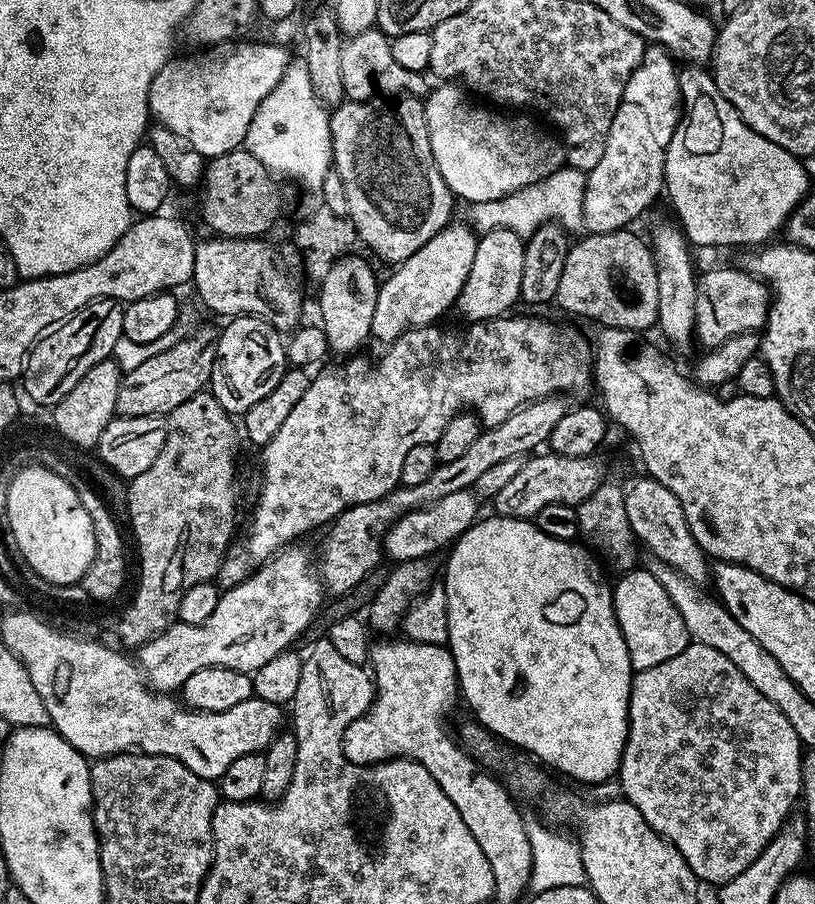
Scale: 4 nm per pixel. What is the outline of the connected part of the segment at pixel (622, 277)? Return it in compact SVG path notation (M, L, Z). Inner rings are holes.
M621 230L618 232L593 232L585 235L585 240L580 240L569 247L566 254L566 262L562 266L562 278L558 281L558 294L555 298L555 303L560 304L560 308L564 312L569 312L572 316L585 316L588 320L593 320L596 326L606 328L625 328L631 332L643 333L644 328L653 327L658 318L658 274L656 273L656 263L652 257L652 250L647 239L644 240L640 236L635 236L632 230Z

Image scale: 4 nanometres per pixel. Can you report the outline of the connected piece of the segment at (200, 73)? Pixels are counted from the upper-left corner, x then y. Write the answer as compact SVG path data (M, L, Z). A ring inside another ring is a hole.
M245 38L227 44L217 44L211 48L197 51L197 56L180 56L169 59L167 64L158 70L154 82L148 89L148 110L156 116L161 125L174 134L182 134L194 150L198 150L205 158L224 156L227 152L237 151L246 138L246 130L266 94L278 86L278 82L288 69L290 57L280 44L251 44Z

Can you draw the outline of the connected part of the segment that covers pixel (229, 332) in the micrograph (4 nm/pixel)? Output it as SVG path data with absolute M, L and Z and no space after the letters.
M245 314L229 319L225 324L228 325L225 326L224 332L222 328L216 341L210 391L228 413L243 414L250 410L250 406L254 406L254 402L262 402L262 398L266 398L266 394L270 394L270 390L278 386L282 374L286 371L286 344L274 325L261 316Z

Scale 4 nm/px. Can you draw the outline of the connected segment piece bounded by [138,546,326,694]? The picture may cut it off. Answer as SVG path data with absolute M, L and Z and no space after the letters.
M300 546L281 548L272 559L260 565L241 584L223 589L218 598L218 606L214 606L214 614L210 614L206 622L173 622L162 634L143 644L138 649L138 664L141 669L146 670L149 685L157 692L172 694L183 689L186 678L190 678L190 674L198 674L198 670L222 666L253 674L276 655L289 651L295 640L312 624L326 600L326 589L314 567L313 553L311 556L306 549L296 547Z

